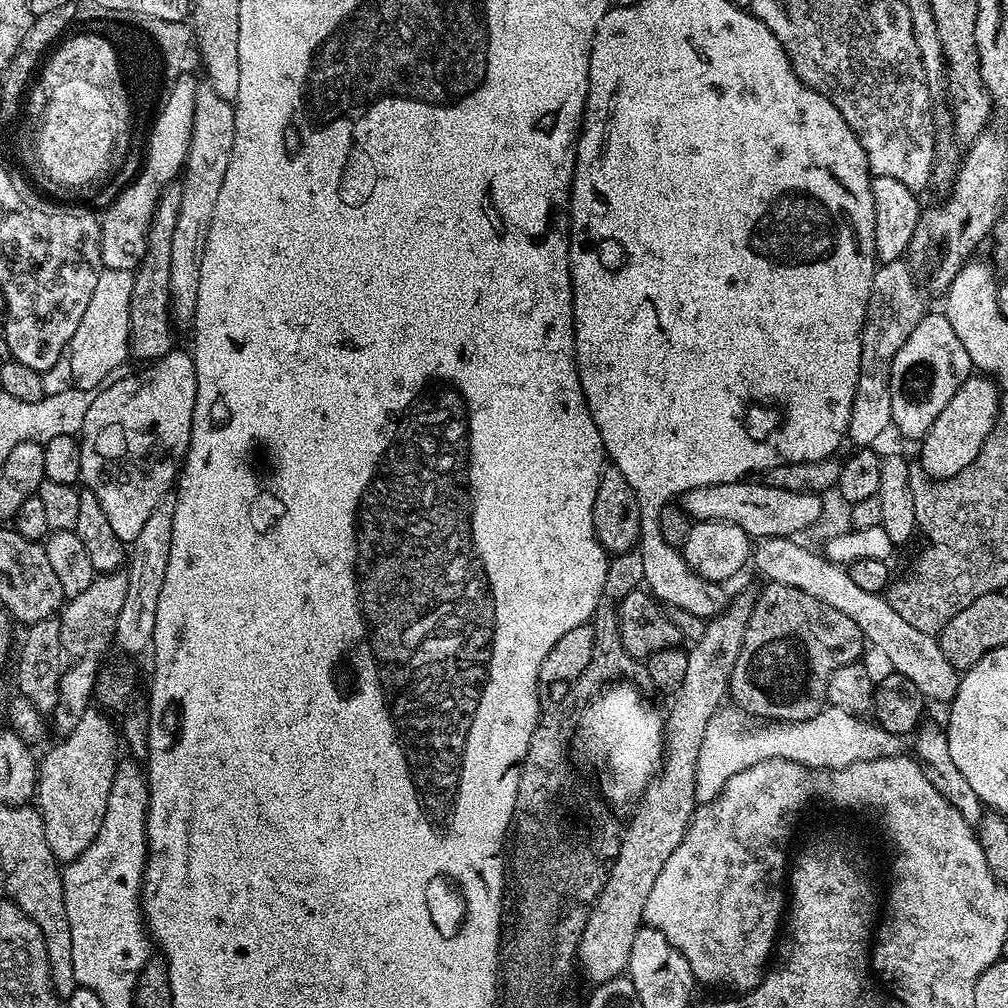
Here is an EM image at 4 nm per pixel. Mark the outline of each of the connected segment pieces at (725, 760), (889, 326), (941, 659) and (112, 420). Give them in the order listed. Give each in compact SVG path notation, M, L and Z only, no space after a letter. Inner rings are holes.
M728 706L721 707L714 718L710 718L706 734L702 737L702 747L698 749L698 770L694 770L697 805L708 804L718 798L730 778L763 760L786 760L809 770L833 770L863 760L876 760L880 756L895 756L901 751L901 737L892 735L875 722L863 724L860 720L863 719L857 713L846 708L825 706L809 720L748 728L749 721L739 711Z
M901 258L894 262L880 264L872 279L872 289L868 299L868 317L864 320L862 334L860 377L854 394L847 434L847 439L853 440L853 445L856 446L875 445L877 443L875 440L884 431L892 428L888 371L894 354L902 350L902 342L910 338L910 330L914 330L914 326L918 326L920 319L926 315L925 293L918 280L916 285L916 280L912 277L912 268L906 261L907 259Z
M775 536L772 540L761 540L754 548L754 564L765 577L765 581L782 586L794 586L794 590L802 590L810 594L810 598L818 598L826 606L834 606L858 630L862 630L865 641L872 644L888 659L888 668L902 674L922 690L925 701L944 700L951 702L956 697L960 685L961 673L950 662L946 662L946 654L942 654L942 646L936 636L926 634L915 626L910 626L902 614L890 606L890 602L879 592L861 590L850 578L847 567L835 564L819 551L811 552L808 548L796 544L795 539Z
M170 351L161 360L151 361L141 368L144 368L141 372L124 376L121 380L113 379L97 391L94 402L90 402L90 410L86 410L86 422L78 434L82 454L80 479L83 487L89 488L94 498L98 498L114 534L118 534L118 538L126 546L131 545L134 538L138 538L138 533L150 519L154 506L158 506L160 499L169 495L177 483L182 461L188 453L196 401L196 367L191 351Z

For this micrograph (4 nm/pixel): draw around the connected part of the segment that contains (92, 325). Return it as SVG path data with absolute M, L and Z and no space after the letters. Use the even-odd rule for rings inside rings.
M101 267L98 283L94 285L94 294L90 297L90 306L86 306L86 314L82 314L82 322L78 322L78 330L74 330L74 338L66 349L66 364L68 360L68 372L72 375L71 383L75 387L82 390L99 389L113 375L111 372L115 368L122 367L124 359L129 359L130 294L134 294L134 275L132 272Z

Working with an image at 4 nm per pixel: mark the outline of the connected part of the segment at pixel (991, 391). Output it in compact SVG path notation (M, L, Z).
M973 374L946 402L942 414L934 418L934 426L919 441L920 464L925 477L932 480L945 480L970 466L982 450L990 430L994 430L996 415L1000 412L1001 389L996 381L984 374Z

